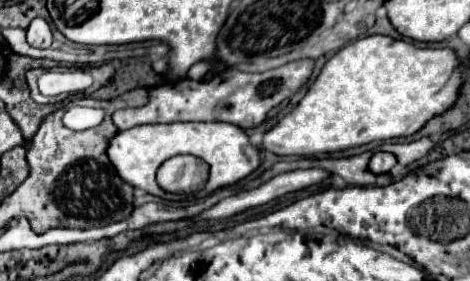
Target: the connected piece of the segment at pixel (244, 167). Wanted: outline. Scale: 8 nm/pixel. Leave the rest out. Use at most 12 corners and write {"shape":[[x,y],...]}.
{"shape":[[223,122],[143,124],[111,138],[117,174],[153,196],[157,168],[193,154],[205,194],[249,176],[259,150]]}

